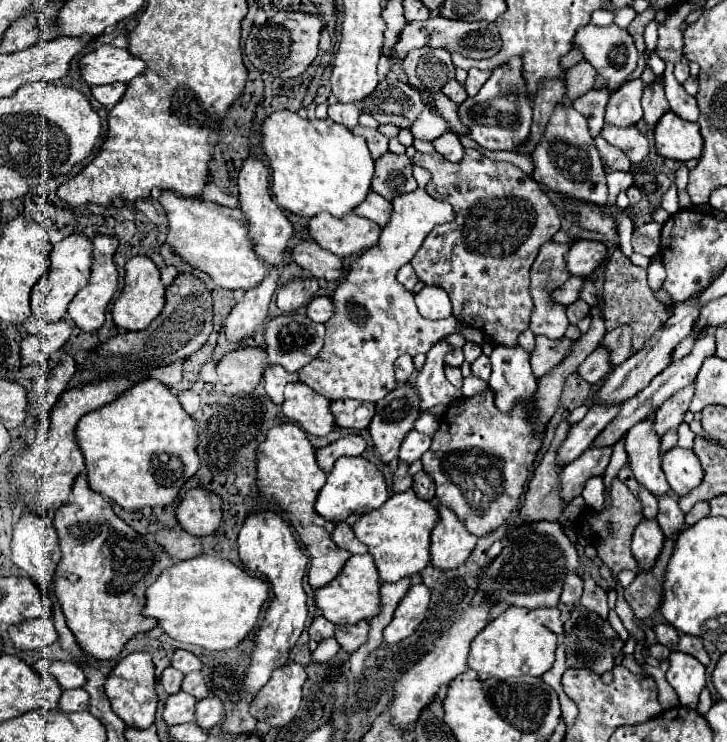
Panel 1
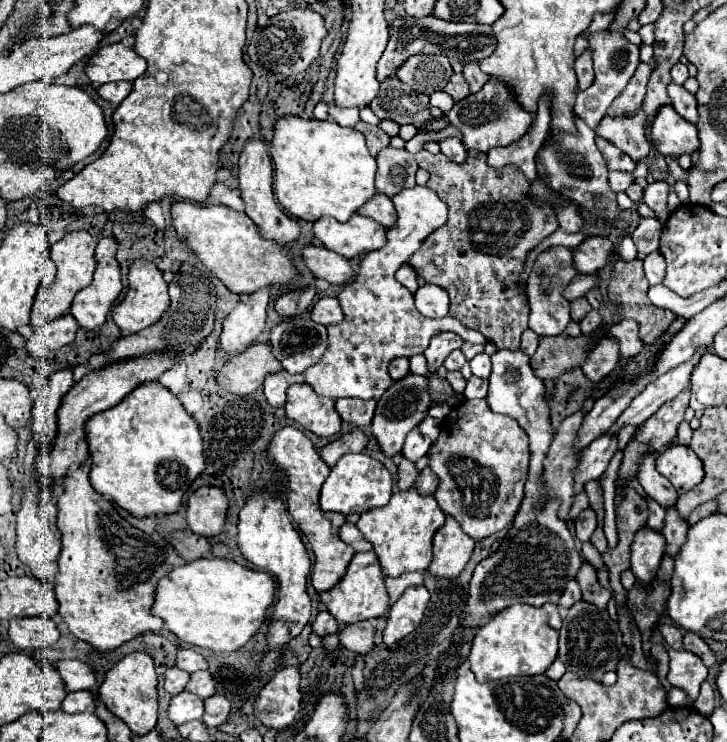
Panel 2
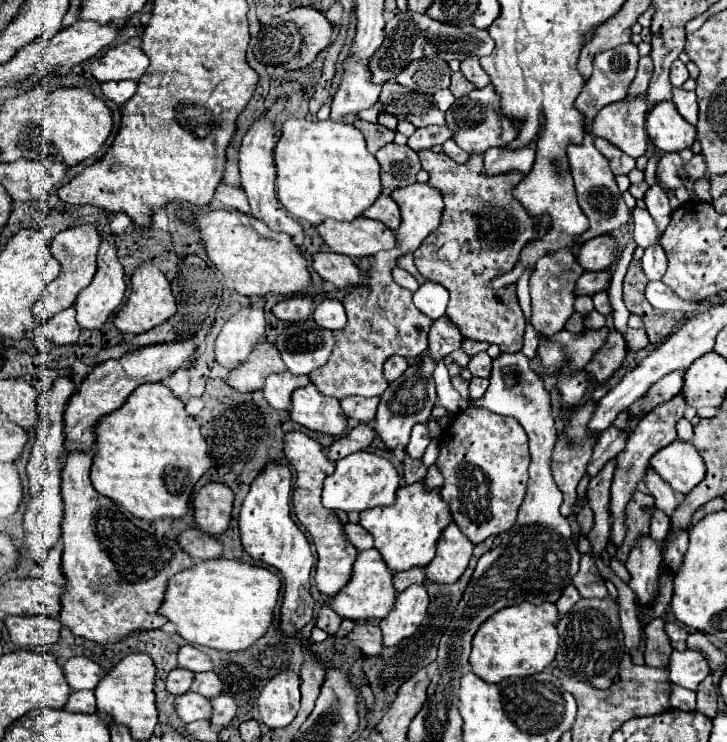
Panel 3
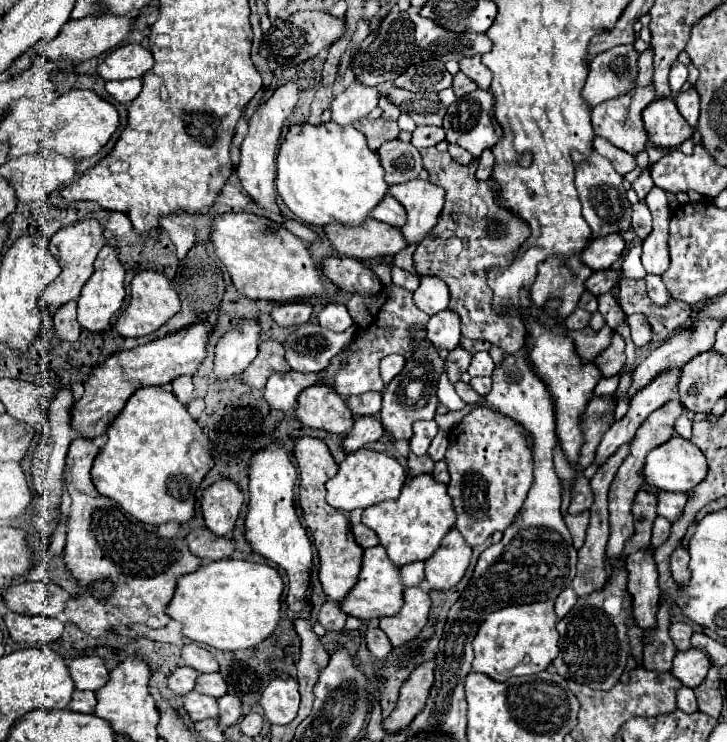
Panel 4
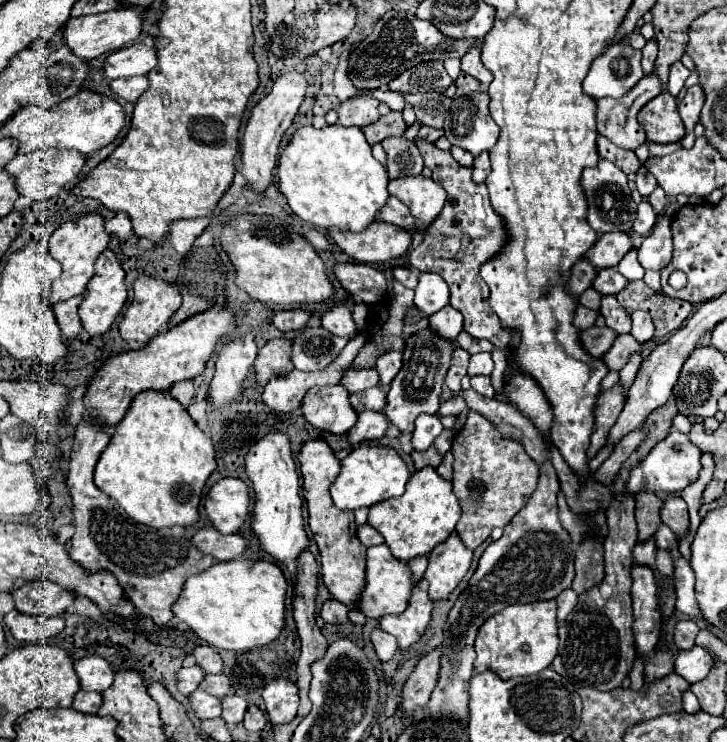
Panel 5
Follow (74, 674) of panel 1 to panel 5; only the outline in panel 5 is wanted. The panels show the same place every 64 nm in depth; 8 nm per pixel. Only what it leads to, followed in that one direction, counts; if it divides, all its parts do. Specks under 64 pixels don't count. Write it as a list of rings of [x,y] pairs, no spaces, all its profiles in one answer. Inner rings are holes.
[[[86,656],[80,660],[74,660],[74,668],[82,690],[104,692],[104,688],[108,688],[114,680],[114,670],[100,656]]]

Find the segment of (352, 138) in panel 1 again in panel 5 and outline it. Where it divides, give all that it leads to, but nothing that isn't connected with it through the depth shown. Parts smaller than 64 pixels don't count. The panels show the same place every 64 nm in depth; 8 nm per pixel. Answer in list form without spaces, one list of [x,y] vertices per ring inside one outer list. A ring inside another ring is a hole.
[[[340,124],[324,126],[320,130],[314,126],[302,126],[292,134],[278,160],[278,190],[286,196],[292,212],[304,222],[324,230],[336,226],[350,232],[362,232],[376,218],[376,212],[386,204],[390,196],[386,168],[372,156],[370,144],[366,142],[362,130],[354,126],[344,128]]]

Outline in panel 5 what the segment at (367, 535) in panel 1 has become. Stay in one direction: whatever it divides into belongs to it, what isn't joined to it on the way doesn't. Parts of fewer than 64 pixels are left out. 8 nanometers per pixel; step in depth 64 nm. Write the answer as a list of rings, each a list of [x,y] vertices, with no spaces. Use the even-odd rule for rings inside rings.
[[[422,468],[414,472],[408,480],[404,496],[374,504],[368,512],[368,524],[384,536],[390,552],[404,562],[416,556],[430,554],[436,544],[444,542],[454,532],[458,518],[460,504],[452,492],[452,484],[440,478],[434,468]]]

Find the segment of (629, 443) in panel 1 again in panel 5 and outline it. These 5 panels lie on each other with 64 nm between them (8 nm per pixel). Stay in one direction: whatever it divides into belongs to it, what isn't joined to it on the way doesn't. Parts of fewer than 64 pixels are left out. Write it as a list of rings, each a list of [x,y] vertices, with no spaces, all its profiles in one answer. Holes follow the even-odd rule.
[[[666,496],[662,510],[660,510],[660,518],[664,524],[668,524],[672,528],[672,532],[680,538],[686,536],[688,532],[688,506],[680,496]]]

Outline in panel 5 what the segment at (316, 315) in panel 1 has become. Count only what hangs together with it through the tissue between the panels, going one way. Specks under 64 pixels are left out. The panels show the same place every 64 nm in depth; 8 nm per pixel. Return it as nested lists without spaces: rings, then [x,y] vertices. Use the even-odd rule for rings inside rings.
[[[332,306],[322,316],[322,326],[338,336],[352,336],[356,334],[356,324],[352,320],[352,314],[346,306]]]

